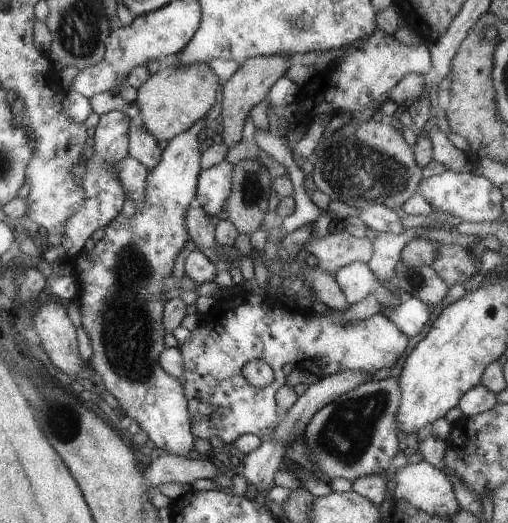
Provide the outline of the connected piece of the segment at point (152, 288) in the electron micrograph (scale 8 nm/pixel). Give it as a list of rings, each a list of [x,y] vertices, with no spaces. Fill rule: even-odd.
[[[203,119],[197,120],[189,129],[178,133],[176,136],[173,136],[167,142],[166,146],[162,149],[162,154],[160,159],[157,162],[155,167],[152,167],[145,178],[145,187],[144,187],[144,200],[141,204],[141,207],[135,211],[129,219],[122,217],[120,215],[115,216],[105,227],[104,235],[102,239],[97,241],[90,253],[86,253],[87,261],[91,263],[89,269],[84,269],[80,273],[74,273],[75,281],[77,281],[77,293],[78,295],[78,311],[82,315],[81,327],[84,329],[89,341],[91,341],[91,358],[87,361],[87,366],[91,367],[92,371],[95,372],[95,375],[99,375],[100,380],[102,381],[103,389],[109,391],[111,395],[116,399],[120,411],[125,414],[127,419],[132,418],[137,422],[138,427],[147,434],[148,439],[154,443],[156,449],[163,449],[167,451],[168,454],[173,454],[174,456],[181,456],[182,458],[187,458],[195,456],[193,450],[193,440],[190,430],[190,417],[188,416],[188,411],[186,408],[186,397],[183,393],[183,388],[181,384],[173,377],[170,376],[166,371],[163,371],[163,368],[158,362],[158,357],[161,352],[164,351],[165,347],[163,346],[163,336],[166,334],[166,331],[163,329],[163,324],[161,323],[163,305],[165,302],[159,299],[160,293],[165,291],[167,287],[171,286],[169,282],[169,274],[173,265],[173,260],[175,256],[180,251],[180,249],[185,245],[186,242],[189,242],[188,235],[186,232],[184,215],[186,214],[187,208],[190,205],[194,204],[195,195],[196,195],[196,179],[201,171],[200,167],[200,152],[199,149],[201,132],[206,128],[206,126],[211,125],[210,122]]]

